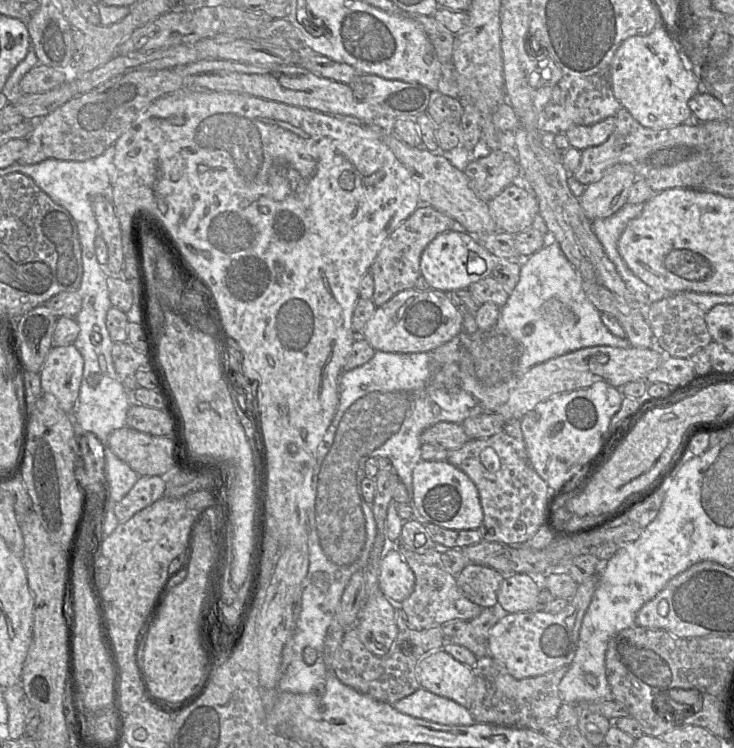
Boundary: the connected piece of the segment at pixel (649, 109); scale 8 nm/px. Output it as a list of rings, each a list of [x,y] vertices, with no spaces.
[[[658,14],[660,24],[646,36],[631,36],[624,40],[611,61],[610,73],[612,89],[616,99],[642,126],[655,130],[668,129],[693,119],[688,101],[698,93],[698,81],[692,72],[692,64],[682,52],[675,39],[679,38],[673,28],[672,35],[663,25],[662,14]]]

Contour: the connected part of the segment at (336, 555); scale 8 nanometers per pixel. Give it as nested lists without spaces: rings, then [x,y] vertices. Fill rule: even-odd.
[[[546,243],[530,257],[521,259],[520,280],[506,304],[501,307],[499,319],[491,329],[477,330],[473,334],[461,332],[438,348],[421,353],[376,351],[367,363],[341,374],[338,407],[318,446],[313,476],[314,504],[308,514],[309,568],[303,582],[301,612],[293,636],[282,651],[277,693],[311,693],[312,688],[328,676],[323,659],[327,629],[351,576],[367,565],[376,537],[372,507],[365,501],[361,488],[369,458],[386,457],[391,460],[400,481],[407,488],[413,506],[413,470],[422,460],[421,434],[424,430],[439,422],[462,424],[469,417],[495,413],[508,400],[518,380],[537,364],[582,348],[630,347],[627,339],[613,335],[603,324],[601,312],[584,292],[583,282],[584,279],[567,259],[559,243]],[[309,646],[317,651],[317,660],[312,666],[308,666],[303,659],[303,651]]]

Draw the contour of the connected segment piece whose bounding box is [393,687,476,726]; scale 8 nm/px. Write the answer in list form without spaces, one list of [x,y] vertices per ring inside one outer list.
[[[422,687],[395,702],[393,707],[400,713],[441,725],[471,726],[476,723],[467,708]]]

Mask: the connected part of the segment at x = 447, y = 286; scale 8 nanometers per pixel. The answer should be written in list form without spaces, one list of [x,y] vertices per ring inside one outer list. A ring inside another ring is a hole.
[[[452,229],[438,235],[421,255],[421,275],[432,289],[442,292],[469,289],[480,280],[492,276],[496,258],[473,235],[465,230]]]

